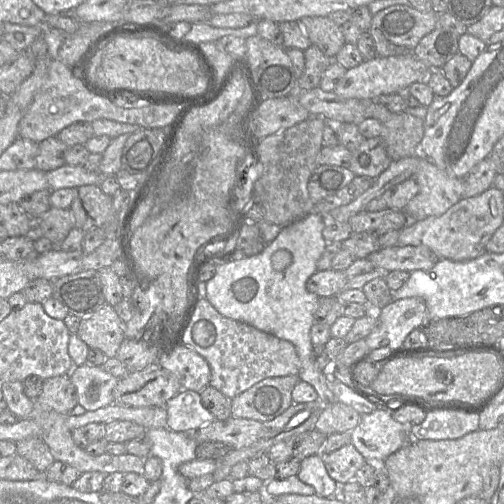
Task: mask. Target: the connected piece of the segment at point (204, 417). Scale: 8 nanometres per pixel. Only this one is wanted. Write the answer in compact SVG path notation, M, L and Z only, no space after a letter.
M182 390L167 401L167 428L174 432L193 433L216 420L203 406L200 393Z

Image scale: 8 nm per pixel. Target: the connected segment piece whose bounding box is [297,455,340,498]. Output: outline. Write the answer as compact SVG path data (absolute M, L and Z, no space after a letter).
M320 455L300 461L297 477L301 482L312 486L318 497L332 498L339 495L340 485L328 475Z

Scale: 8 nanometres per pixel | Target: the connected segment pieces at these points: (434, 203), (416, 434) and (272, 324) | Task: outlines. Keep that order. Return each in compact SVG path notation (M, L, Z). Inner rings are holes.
M421 158L413 177L418 183L419 191L403 210L417 221L442 215L462 198L465 178L449 176L426 158Z
M435 411L426 414L424 421L411 427L414 440L459 439L479 430L478 414L457 411Z
M313 211L287 227L281 227L278 236L267 243L261 253L216 266L214 276L206 282L206 299L219 314L294 345L300 361L298 377L314 388L322 408L331 407L337 401L330 390L327 376L319 369L315 360L310 330L315 323L320 297L309 292L306 283L317 271L317 263L327 245L322 235L325 226L326 217ZM280 249L289 251L292 261L286 269L276 271L272 267L271 257Z

